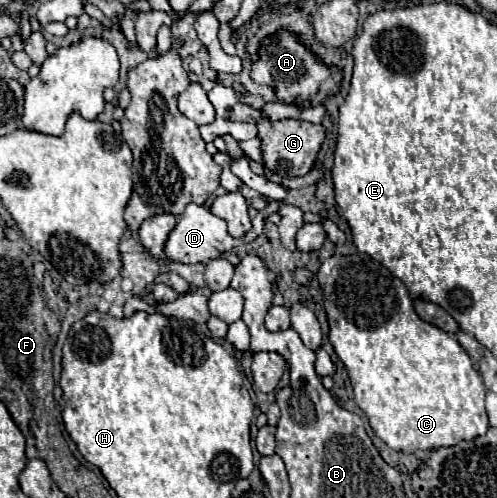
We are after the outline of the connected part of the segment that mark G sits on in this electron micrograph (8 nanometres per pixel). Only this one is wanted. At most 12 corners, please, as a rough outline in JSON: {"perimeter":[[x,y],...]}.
{"perimeter":[[303,120],[257,122],[265,166],[305,176],[325,128]]}

